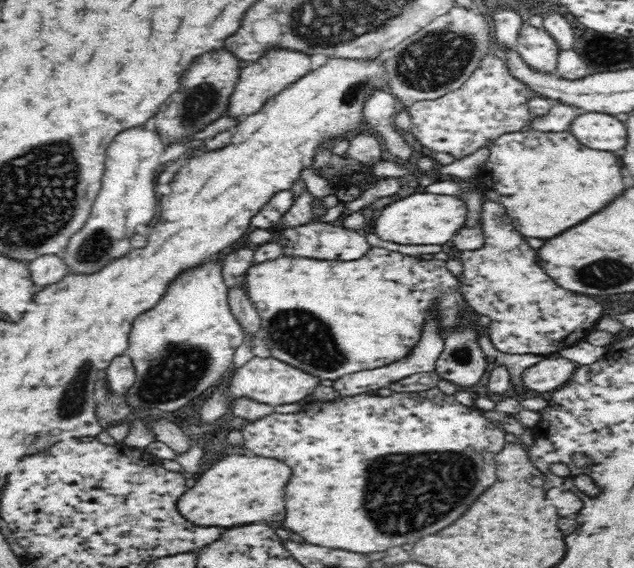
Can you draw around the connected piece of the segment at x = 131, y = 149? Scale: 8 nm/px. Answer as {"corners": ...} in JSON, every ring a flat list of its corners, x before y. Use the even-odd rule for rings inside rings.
{"corners":[[149,123,123,129,113,137,107,149,101,189,87,223,70,237,63,251,68,270,91,273,101,269,108,261,121,257,132,248,129,238,133,233,148,228,155,221,159,207,158,197,155,197,158,194,153,187,162,169,159,157,165,146,163,137]]}

